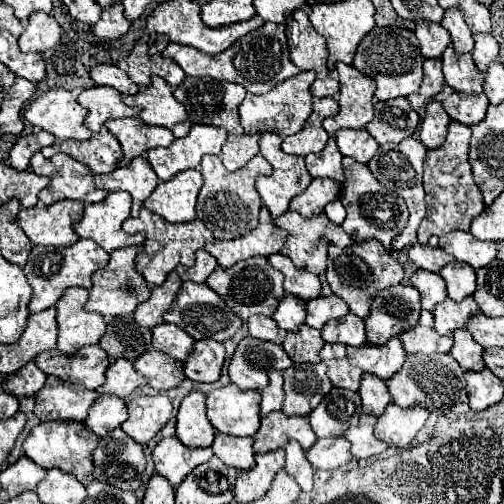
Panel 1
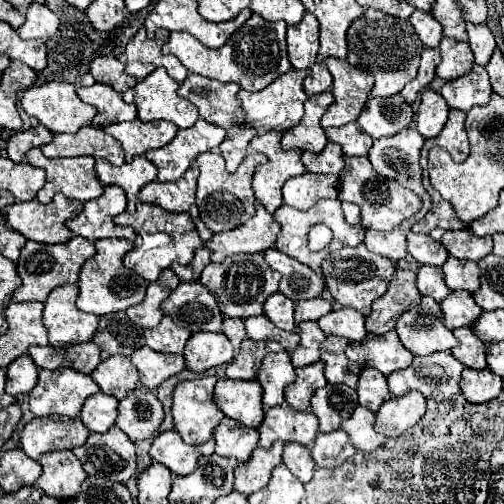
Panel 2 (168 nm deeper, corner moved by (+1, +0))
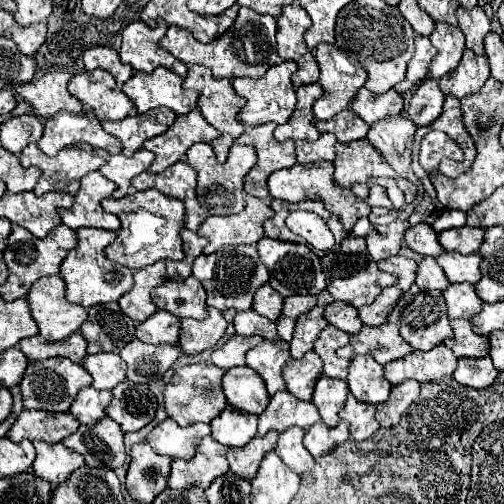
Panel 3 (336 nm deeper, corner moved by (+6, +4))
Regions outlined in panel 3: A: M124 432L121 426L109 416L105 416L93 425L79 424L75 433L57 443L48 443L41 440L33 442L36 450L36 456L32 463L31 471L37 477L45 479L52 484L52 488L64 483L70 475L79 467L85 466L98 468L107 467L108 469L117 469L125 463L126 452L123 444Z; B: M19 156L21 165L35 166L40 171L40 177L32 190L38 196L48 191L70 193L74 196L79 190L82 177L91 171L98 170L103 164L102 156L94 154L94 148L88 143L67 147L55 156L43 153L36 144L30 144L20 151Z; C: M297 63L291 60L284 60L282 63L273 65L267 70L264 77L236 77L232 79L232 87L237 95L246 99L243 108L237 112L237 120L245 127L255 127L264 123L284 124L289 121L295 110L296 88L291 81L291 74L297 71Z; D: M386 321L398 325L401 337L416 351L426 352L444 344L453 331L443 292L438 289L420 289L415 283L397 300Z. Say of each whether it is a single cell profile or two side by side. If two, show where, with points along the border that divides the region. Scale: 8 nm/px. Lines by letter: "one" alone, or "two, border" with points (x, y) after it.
A: two, border (59, 442), (75, 450), (86, 463)
B: one
C: one
D: one

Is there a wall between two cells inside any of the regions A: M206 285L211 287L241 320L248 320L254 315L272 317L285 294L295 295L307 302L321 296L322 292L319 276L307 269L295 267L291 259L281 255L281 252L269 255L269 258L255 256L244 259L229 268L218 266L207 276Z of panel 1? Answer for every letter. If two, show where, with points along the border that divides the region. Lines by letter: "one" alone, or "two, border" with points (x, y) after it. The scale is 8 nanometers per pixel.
A: two, border (268, 258), (267, 260), (283, 275), (282, 287), (286, 293)

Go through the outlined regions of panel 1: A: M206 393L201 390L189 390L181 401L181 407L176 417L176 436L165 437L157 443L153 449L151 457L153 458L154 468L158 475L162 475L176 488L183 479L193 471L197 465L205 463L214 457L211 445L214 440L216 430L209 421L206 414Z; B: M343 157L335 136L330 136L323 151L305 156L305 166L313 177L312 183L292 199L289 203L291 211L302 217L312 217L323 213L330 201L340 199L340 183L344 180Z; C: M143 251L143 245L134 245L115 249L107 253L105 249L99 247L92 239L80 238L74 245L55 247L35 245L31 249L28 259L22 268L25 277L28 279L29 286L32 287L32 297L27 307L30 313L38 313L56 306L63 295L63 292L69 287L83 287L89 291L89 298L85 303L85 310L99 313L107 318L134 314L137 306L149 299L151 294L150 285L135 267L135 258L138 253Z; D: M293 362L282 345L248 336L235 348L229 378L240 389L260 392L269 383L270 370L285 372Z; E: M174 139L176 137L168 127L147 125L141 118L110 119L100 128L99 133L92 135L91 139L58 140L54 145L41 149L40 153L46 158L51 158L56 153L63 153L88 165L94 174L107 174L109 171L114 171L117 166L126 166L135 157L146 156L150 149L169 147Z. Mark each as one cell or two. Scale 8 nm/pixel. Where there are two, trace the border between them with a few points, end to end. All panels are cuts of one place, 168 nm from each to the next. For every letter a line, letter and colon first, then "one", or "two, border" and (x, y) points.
A: two, border (175, 436), (190, 448), (210, 447)
B: two, border (313, 178), (327, 176), (333, 178), (339, 184)
C: two, border (109, 253), (106, 264), (90, 277), (91, 285), (88, 289)
D: one
E: two, border (104, 125), (122, 150), (123, 156), (118, 161), (118, 165)

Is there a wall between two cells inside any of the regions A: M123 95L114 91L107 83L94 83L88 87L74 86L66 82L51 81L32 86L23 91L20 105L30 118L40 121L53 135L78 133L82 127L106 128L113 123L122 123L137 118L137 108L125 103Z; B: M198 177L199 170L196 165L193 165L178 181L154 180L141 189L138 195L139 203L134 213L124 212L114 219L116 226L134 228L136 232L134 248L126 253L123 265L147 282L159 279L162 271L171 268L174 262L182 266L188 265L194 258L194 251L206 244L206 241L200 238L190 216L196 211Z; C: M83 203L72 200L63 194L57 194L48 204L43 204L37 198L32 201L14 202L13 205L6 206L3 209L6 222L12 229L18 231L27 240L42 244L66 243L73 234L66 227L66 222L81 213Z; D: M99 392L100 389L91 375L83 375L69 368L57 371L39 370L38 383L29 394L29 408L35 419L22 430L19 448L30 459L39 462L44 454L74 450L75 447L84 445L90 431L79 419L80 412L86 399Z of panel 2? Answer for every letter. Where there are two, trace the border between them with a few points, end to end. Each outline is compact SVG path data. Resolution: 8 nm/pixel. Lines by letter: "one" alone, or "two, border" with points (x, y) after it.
A: two, border (77, 86), (77, 96), (96, 110), (91, 120), (91, 125)
B: two, border (139, 202), (157, 205), (163, 210), (170, 212), (186, 212), (190, 214)
C: one
D: two, border (35, 417), (44, 415), (78, 417)

